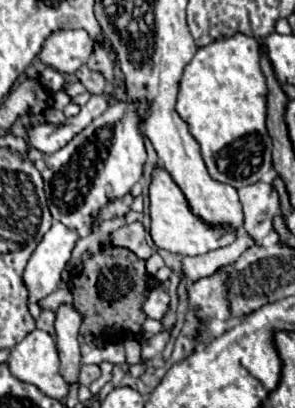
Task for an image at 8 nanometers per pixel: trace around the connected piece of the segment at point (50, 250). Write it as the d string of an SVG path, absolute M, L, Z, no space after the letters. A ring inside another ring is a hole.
M53 223L53 227L43 235L43 239L39 241L39 245L31 253L31 259L29 259L27 267L25 267L23 279L25 279L25 285L29 289L29 311L31 311L33 317L39 317L39 313L41 313L41 307L37 305L37 301L43 299L43 297L47 297L51 291L57 289L57 285L61 281L61 271L69 263L71 249L73 249L73 245L75 245L77 239L79 239L79 235L77 235L75 229L69 229L63 223Z

